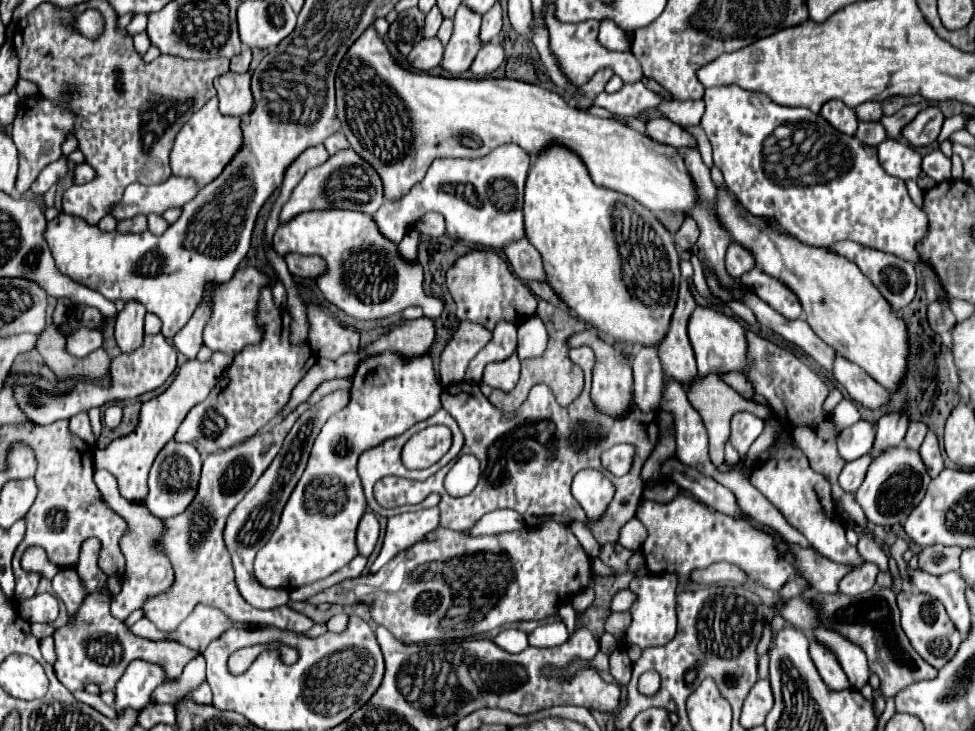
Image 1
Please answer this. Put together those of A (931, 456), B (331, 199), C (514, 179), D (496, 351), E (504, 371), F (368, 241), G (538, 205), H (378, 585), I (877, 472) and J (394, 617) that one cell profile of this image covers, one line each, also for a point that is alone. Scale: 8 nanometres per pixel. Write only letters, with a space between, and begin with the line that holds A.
A
B
C
D
E
F
G
H J
I

